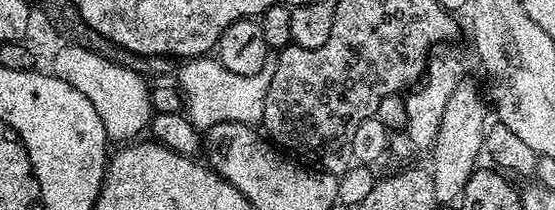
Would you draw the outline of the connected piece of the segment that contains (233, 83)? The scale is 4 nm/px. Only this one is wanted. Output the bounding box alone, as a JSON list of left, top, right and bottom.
[176,54,276,130]

